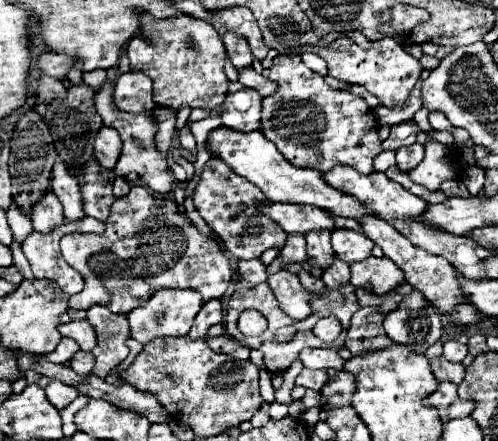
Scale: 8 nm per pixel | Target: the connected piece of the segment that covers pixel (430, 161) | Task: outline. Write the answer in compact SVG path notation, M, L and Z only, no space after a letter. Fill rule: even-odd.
M429 139L425 145L425 159L413 171L409 171L411 181L437 191L445 179L455 177L455 171L451 167L455 163L455 157L449 153L451 151L445 145Z

